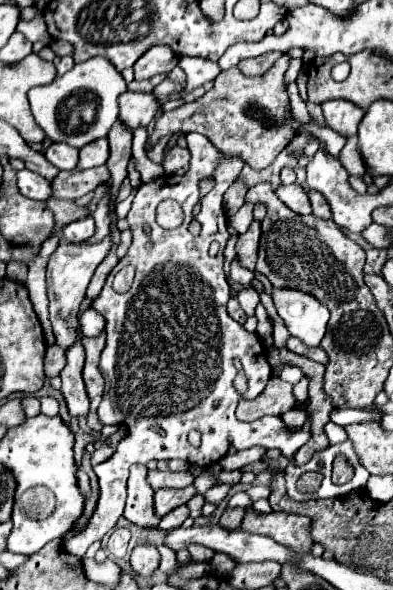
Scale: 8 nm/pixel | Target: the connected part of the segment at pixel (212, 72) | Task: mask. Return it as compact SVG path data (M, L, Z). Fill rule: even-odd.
M190 57L190 59L178 59L178 65L180 65L180 69L186 73L186 77L188 77L186 87L179 93L174 93L163 99L159 99L160 104L168 100L183 98L184 95L190 93L192 89L202 87L204 83L216 79L216 75L220 73L220 67L218 67L216 63L212 63L210 59L196 59L196 57Z

